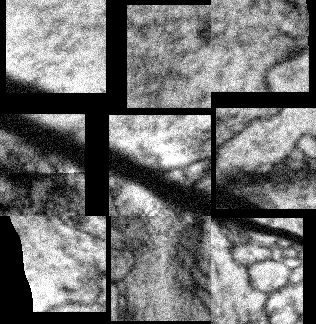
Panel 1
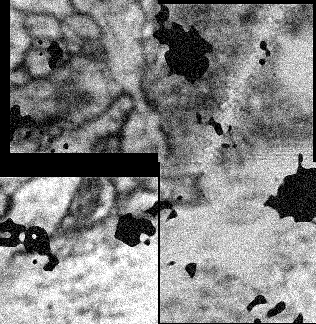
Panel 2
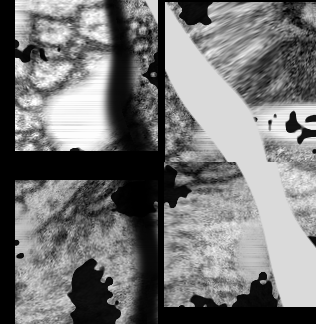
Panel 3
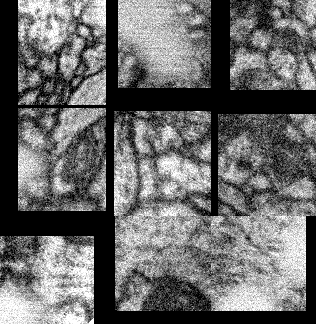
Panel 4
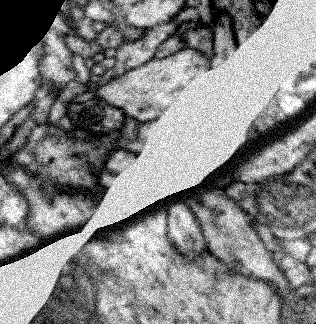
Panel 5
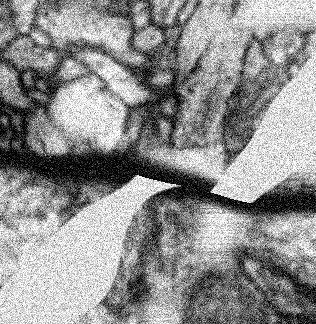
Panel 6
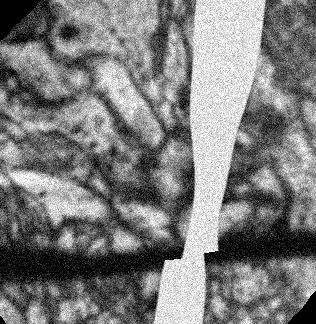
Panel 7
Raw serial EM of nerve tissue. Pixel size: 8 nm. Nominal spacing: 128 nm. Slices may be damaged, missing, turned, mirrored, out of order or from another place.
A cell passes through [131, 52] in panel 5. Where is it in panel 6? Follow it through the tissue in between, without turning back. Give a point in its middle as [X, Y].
[49, 142]

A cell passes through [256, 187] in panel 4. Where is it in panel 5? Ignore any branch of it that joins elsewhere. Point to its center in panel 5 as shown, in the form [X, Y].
[299, 250]

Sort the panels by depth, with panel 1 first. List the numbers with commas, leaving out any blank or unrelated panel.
1, 2, 3, 4, 5, 6, 7

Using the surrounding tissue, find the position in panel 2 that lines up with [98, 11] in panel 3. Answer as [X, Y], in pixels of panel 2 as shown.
[61, 0]

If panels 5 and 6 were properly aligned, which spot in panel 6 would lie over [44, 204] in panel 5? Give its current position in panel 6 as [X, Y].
[150, 223]

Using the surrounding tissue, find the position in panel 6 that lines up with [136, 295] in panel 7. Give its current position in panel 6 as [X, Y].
[13, 79]

